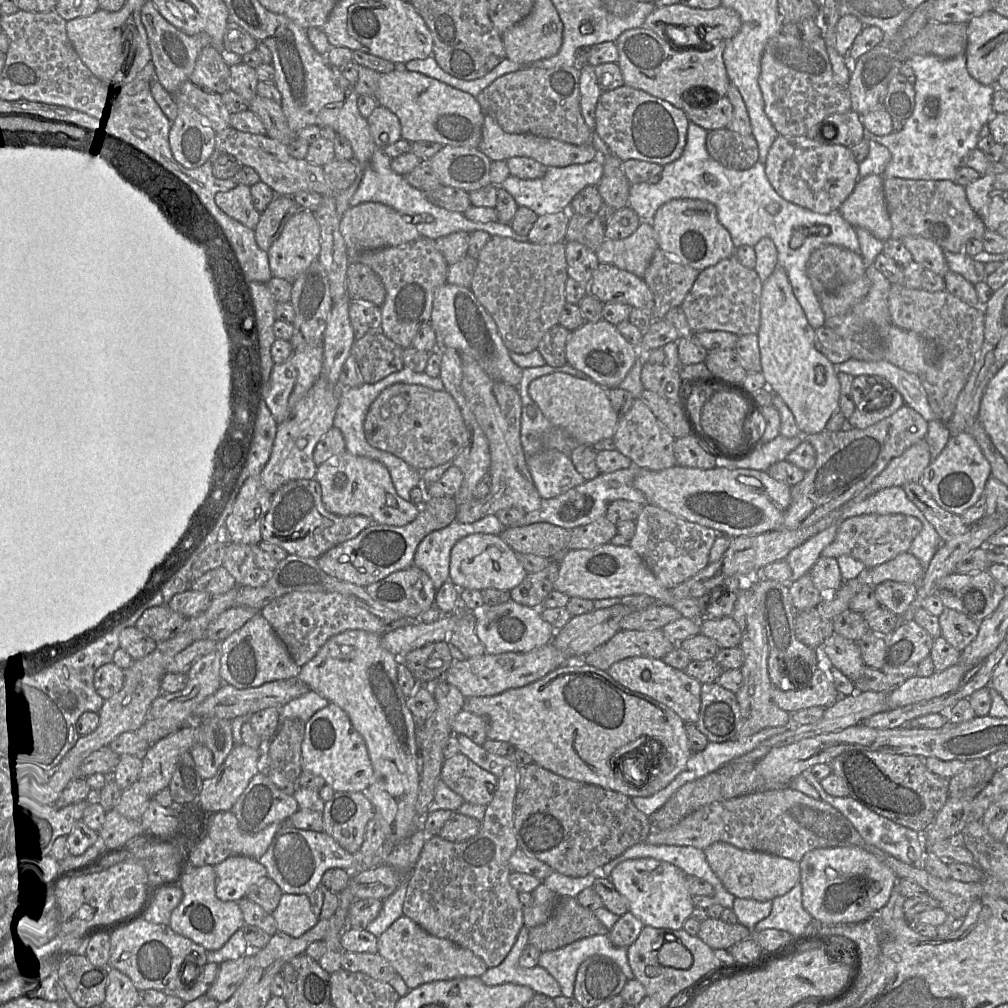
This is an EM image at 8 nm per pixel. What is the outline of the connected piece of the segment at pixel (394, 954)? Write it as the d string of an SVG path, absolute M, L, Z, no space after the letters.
M404 915L377 938L377 953L395 969L409 989L433 981L480 977L488 969L485 962L472 951L450 940L430 935Z

